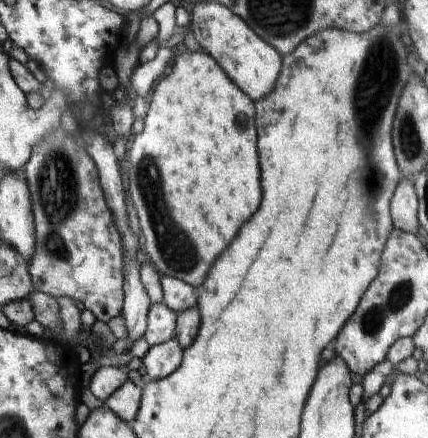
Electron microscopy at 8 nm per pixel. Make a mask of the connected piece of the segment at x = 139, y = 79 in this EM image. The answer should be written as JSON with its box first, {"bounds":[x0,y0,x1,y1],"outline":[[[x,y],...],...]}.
{"bounds":[130,47,172,96],"outline":[[[164,47],[158,50],[153,60],[133,69],[130,76],[131,87],[136,90],[138,96],[148,94],[152,82],[163,73],[170,60],[172,60],[172,48]]]}

